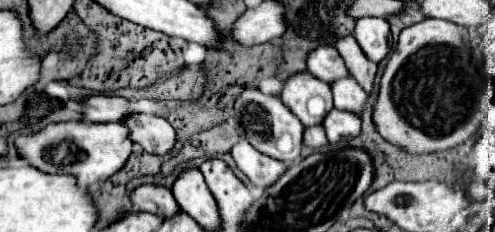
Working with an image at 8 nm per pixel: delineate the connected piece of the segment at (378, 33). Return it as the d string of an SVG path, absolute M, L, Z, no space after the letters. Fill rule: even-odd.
M360 18L354 38L374 64L380 64L390 50L390 26L384 18Z

